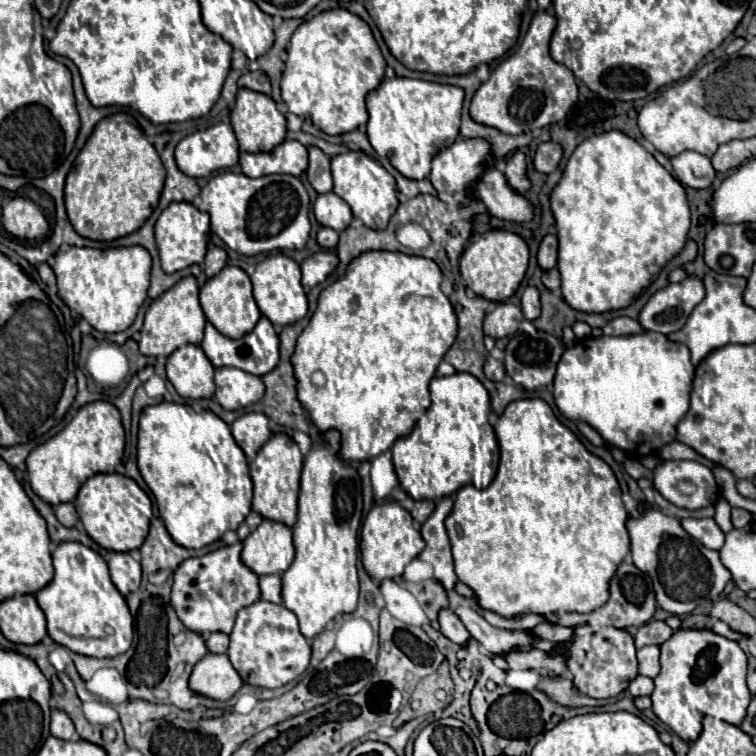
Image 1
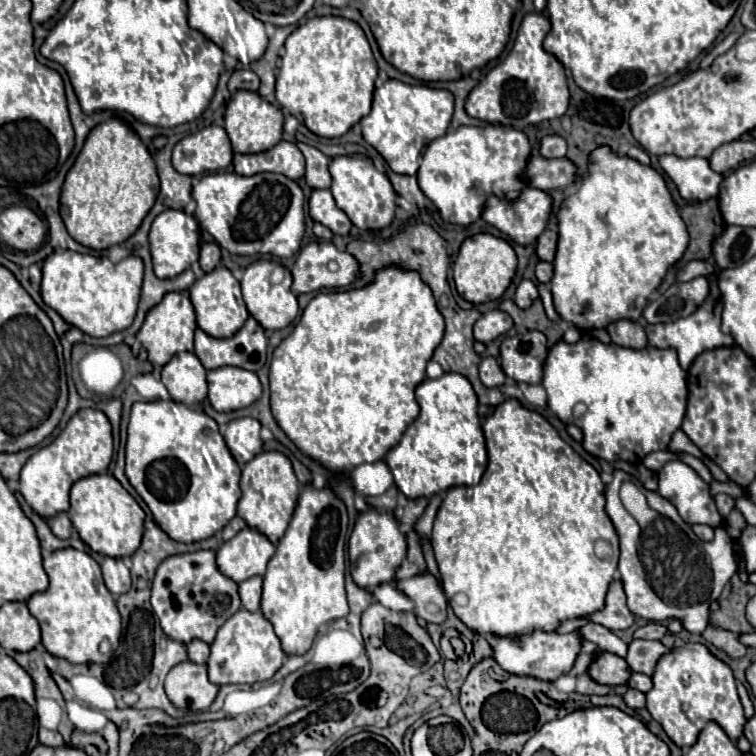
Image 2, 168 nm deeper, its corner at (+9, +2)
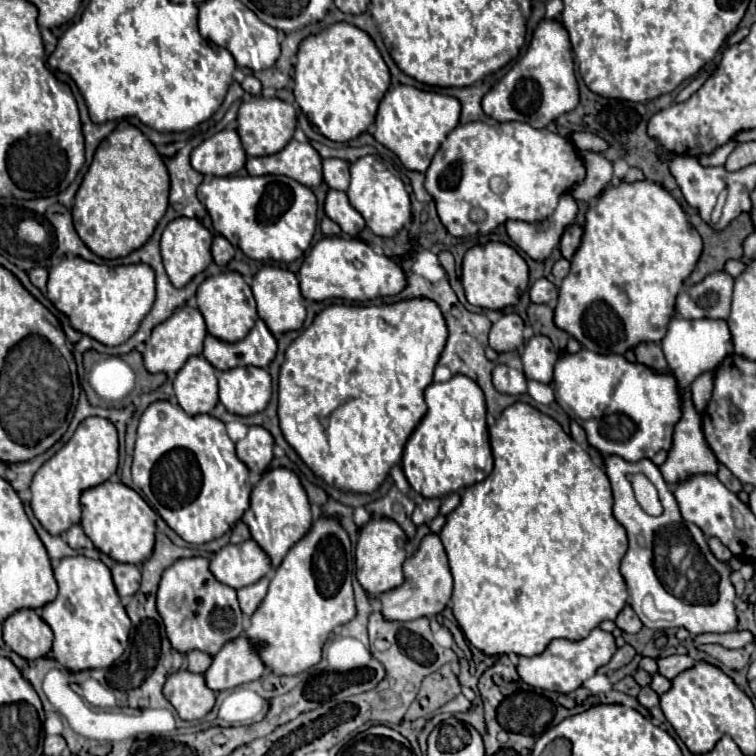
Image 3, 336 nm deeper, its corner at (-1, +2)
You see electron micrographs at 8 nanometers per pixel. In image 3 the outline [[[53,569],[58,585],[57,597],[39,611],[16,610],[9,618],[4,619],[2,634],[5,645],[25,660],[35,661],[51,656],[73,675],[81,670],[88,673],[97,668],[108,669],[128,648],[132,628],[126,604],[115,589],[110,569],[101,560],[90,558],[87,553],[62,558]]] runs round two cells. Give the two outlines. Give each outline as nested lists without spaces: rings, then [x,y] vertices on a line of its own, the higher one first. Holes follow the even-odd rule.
[[[87,553],[62,558],[53,569],[58,585],[57,597],[38,611],[54,635],[51,657],[73,675],[81,670],[88,673],[97,668],[108,669],[128,648],[132,628],[126,604],[115,589],[110,569],[101,560],[90,558]]]
[[[16,610],[3,621],[5,645],[25,660],[51,656],[53,632],[36,610]]]

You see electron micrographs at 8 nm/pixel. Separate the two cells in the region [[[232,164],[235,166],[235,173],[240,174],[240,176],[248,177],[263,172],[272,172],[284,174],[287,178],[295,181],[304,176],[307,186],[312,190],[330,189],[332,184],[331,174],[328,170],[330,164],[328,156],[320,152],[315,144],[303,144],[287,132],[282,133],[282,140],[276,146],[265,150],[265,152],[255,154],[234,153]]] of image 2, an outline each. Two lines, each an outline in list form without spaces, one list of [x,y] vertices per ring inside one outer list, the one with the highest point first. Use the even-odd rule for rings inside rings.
[[[287,132],[282,133],[282,139],[291,141],[303,153],[306,162],[304,177],[307,186],[312,190],[330,189],[332,178],[328,170],[330,164],[328,156],[320,152],[315,144],[303,144]]]
[[[280,140],[276,146],[255,154],[234,153],[233,166],[240,176],[254,176],[263,172],[284,174],[297,181],[305,173],[306,162],[303,153],[291,141]]]

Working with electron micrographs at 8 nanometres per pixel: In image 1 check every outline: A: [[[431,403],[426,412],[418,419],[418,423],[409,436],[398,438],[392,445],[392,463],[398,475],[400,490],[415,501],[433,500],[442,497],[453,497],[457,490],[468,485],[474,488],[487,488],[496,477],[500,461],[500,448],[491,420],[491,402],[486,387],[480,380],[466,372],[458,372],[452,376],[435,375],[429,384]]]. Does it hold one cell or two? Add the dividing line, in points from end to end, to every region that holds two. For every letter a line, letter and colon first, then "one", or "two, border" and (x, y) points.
A: one

